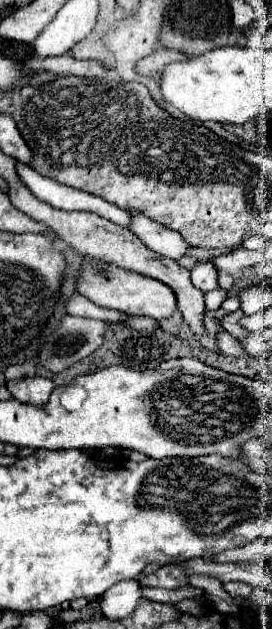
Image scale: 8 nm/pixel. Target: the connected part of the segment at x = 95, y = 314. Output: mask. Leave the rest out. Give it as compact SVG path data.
M72 293L66 301L66 311L68 315L78 315L78 317L92 317L92 319L102 319L102 321L110 321L110 323L126 323L124 313L118 311L110 311L110 309L102 309L98 305L94 305L92 301L88 301L86 297L82 297L80 293Z

